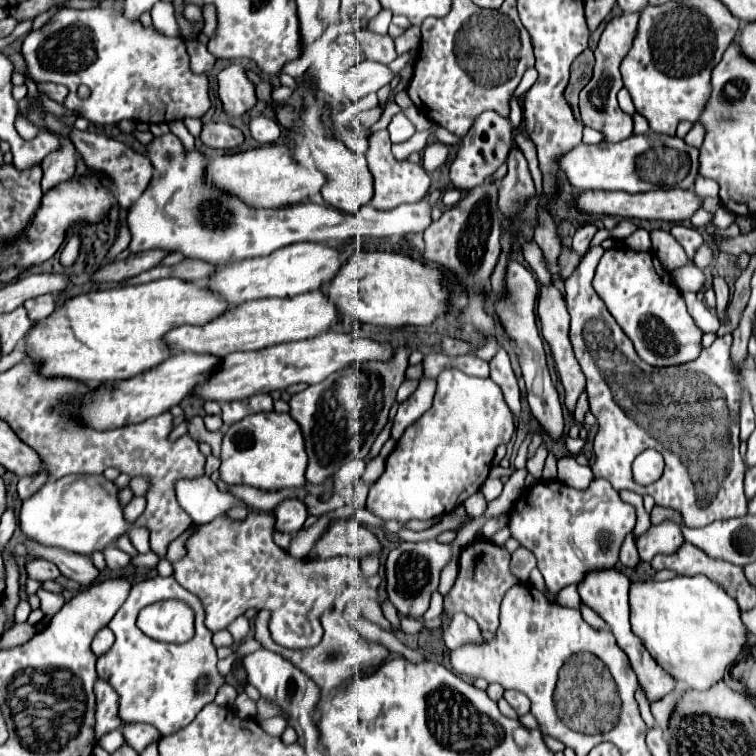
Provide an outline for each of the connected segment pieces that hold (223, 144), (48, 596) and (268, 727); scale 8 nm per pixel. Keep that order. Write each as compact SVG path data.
M211 121L203 125L201 141L213 149L233 149L243 143L243 133L223 121Z
M43 587L37 589L37 597L39 597L39 601L41 601L41 611L43 611L47 617L53 617L53 615L63 607L63 603L65 603L63 595L49 593L49 591L45 591Z
M271 717L271 719L261 721L261 729L263 729L265 733L269 733L269 735L281 735L285 727L287 727L285 717Z

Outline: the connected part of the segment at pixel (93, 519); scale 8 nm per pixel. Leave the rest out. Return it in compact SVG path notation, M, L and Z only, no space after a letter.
M65 475L61 479L49 479L33 497L23 501L19 527L27 539L49 547L61 547L81 555L103 551L131 527L117 493L119 487L105 479L105 475Z

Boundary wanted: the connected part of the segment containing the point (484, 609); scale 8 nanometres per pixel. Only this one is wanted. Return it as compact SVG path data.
M485 537L473 539L473 543L467 545L459 555L459 573L457 573L455 585L445 595L445 601L443 601L445 619L443 619L441 629L449 625L449 621L453 619L457 611L463 611L465 615L473 617L479 623L481 631L497 631L501 599L505 597L509 587L521 583L509 571L509 561L511 561L511 553L505 549L505 545L497 545Z

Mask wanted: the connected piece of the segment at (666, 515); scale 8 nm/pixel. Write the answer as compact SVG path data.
M653 507L651 511L651 525L659 525L661 521L675 521L675 523L681 523L681 513L679 511L673 511L673 509L663 509L663 507Z

